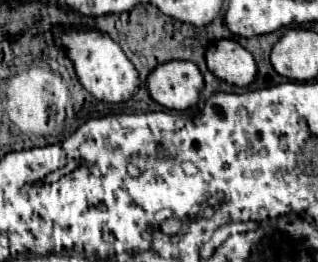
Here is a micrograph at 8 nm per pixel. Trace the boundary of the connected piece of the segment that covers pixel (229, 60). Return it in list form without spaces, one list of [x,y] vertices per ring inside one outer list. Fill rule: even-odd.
[[[235,39],[215,41],[205,51],[205,61],[215,77],[239,87],[249,85],[257,73],[253,55],[245,47],[241,47]]]

